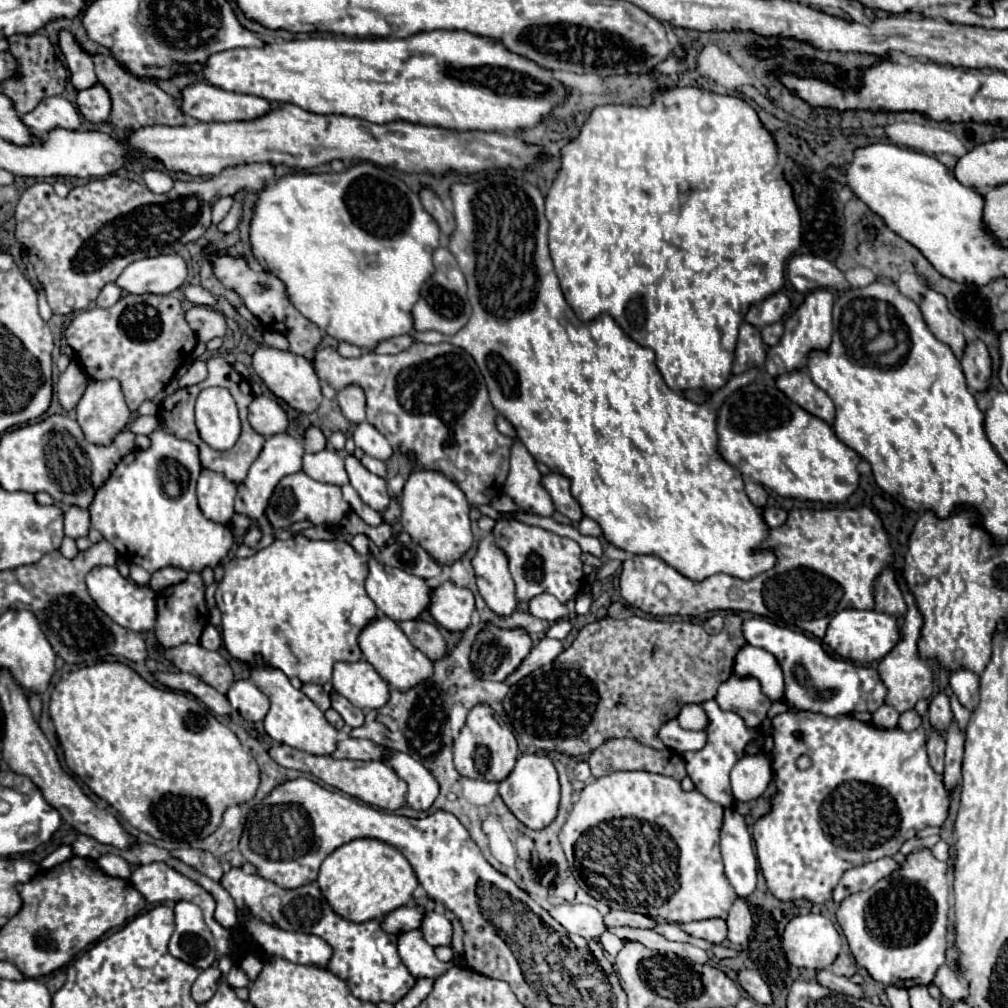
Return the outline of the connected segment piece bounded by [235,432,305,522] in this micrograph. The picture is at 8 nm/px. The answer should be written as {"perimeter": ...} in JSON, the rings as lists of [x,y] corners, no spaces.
{"perimeter":[[[283,432],[283,434],[275,434],[271,438],[265,440],[265,446],[259,454],[259,458],[253,462],[247,478],[237,486],[237,498],[235,498],[235,512],[237,514],[245,514],[249,516],[253,522],[257,522],[261,516],[265,516],[269,498],[275,490],[275,486],[279,484],[279,480],[283,476],[289,474],[297,474],[301,472],[301,462],[303,462],[303,454],[305,454],[305,446],[301,440],[297,440],[295,436]]]}

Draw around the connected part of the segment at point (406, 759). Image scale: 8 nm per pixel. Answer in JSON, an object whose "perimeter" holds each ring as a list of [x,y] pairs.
{"perimeter":[[[391,752],[391,758],[385,764],[389,764],[399,778],[407,782],[407,804],[413,810],[429,810],[439,796],[439,782],[435,776],[409,754],[401,752]]]}

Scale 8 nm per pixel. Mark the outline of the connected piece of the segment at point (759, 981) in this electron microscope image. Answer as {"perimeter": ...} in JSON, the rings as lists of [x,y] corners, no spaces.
{"perimeter":[[[737,970],[737,978],[739,978],[739,986],[751,996],[755,998],[759,1004],[771,1004],[771,992],[769,986],[763,982],[763,978],[759,976],[757,970]]]}

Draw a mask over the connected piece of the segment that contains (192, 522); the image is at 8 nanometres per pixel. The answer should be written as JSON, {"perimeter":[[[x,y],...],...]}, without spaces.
{"perimeter":[[[159,422],[159,428],[149,434],[151,446],[147,450],[133,450],[123,456],[117,468],[111,472],[109,480],[97,488],[95,498],[89,506],[91,526],[103,534],[107,542],[115,546],[119,558],[125,562],[135,562],[147,572],[155,572],[165,566],[179,566],[187,572],[201,572],[205,566],[215,568],[231,550],[233,534],[227,524],[213,522],[205,518],[197,506],[197,478],[201,472],[199,450],[191,440],[181,440],[167,432]]]}

